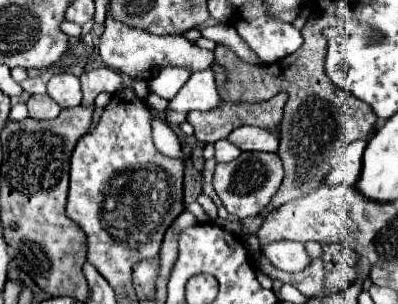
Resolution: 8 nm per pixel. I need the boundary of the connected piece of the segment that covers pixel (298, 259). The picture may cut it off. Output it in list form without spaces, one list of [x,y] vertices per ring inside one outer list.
[[[272,241],[270,245],[262,245],[262,253],[270,259],[274,267],[288,273],[302,271],[310,263],[304,245],[298,241]]]

